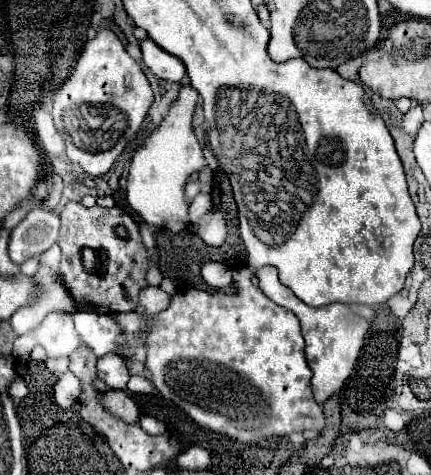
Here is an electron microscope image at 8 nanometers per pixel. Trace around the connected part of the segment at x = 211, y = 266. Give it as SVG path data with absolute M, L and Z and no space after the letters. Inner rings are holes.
M217 261L205 263L203 269L201 269L201 275L203 275L205 283L215 287L215 289L223 289L223 287L227 287L233 281L231 271L223 263L217 263Z

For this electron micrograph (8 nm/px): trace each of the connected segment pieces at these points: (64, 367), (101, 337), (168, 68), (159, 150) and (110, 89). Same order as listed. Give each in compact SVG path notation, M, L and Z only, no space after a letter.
M47 357L44 361L47 369L54 375L68 371L69 358L68 357Z
M75 311L73 313L73 321L75 321L75 329L77 329L81 341L87 347L91 347L97 357L103 357L105 353L119 353L119 355L123 355L123 351L119 351L119 341L117 341L117 337L123 331L119 329L119 325L115 323L115 319L111 315L101 315L101 313L95 313L95 311Z
M151 39L141 41L141 51L143 51L143 63L161 79L167 81L177 81L181 83L183 77L187 75L183 61L177 59L175 55L169 55L167 51L163 51L157 43L153 43Z
M183 85L179 91L179 99L173 103L169 115L163 123L145 139L143 147L135 153L127 179L127 201L133 211L141 215L143 221L165 227L173 233L181 231L187 223L187 201L183 195L183 187L193 171L201 171L207 167L201 145L195 139L191 117L197 103L199 93L191 85Z
M109 29L99 31L95 39L86 42L73 73L53 97L53 119L65 139L69 161L81 165L91 177L105 175L127 141L139 131L151 103L151 85L125 51L121 39Z

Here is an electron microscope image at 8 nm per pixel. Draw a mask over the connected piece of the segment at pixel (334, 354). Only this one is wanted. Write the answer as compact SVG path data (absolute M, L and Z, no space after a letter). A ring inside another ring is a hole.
M263 267L257 271L257 279L259 279L259 287L261 291L275 301L277 305L293 311L301 323L301 333L305 339L305 357L307 363L313 371L313 397L317 403L323 403L325 399L329 399L335 391L339 391L345 383L345 379L351 375L353 365L359 357L359 351L363 347L363 339L365 333L369 331L369 323L351 313L351 309L343 303L331 303L325 307L311 307L307 303L303 303L295 293L291 293L289 287L285 287L279 277L277 277L277 269L275 267Z

